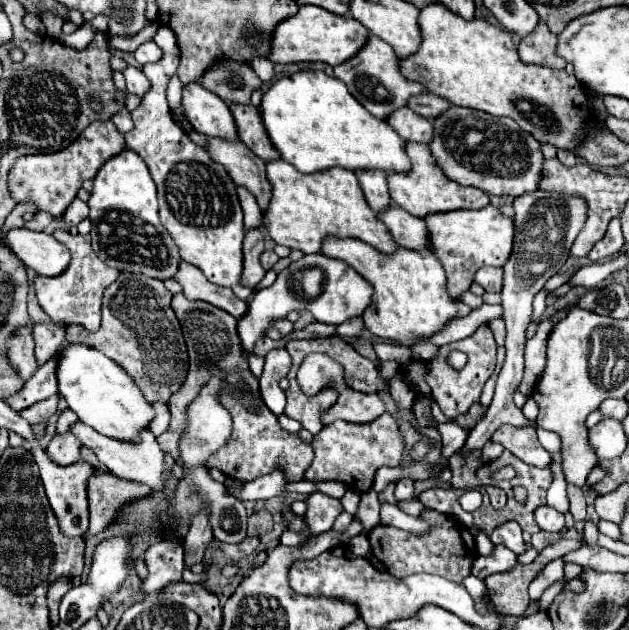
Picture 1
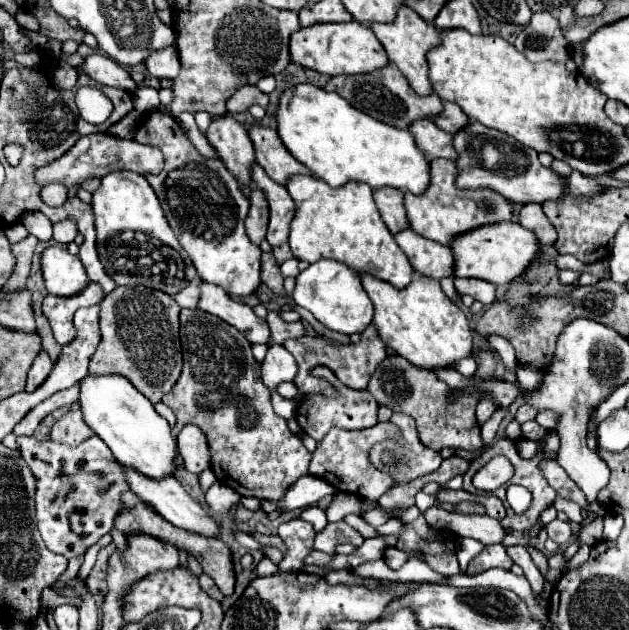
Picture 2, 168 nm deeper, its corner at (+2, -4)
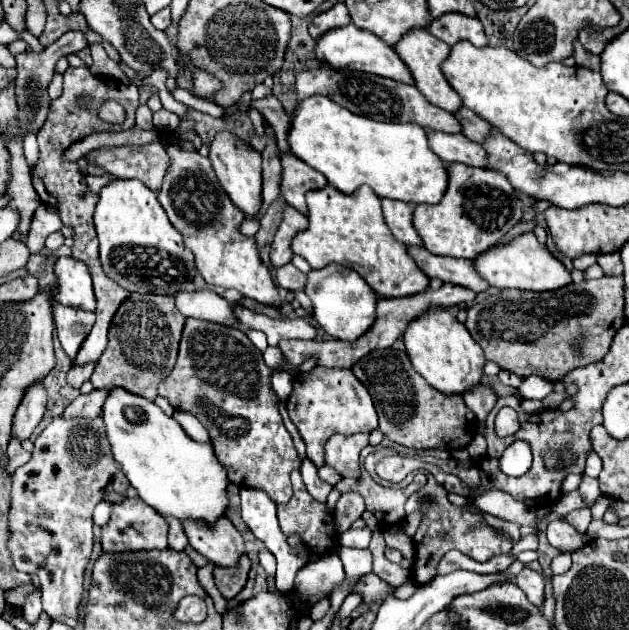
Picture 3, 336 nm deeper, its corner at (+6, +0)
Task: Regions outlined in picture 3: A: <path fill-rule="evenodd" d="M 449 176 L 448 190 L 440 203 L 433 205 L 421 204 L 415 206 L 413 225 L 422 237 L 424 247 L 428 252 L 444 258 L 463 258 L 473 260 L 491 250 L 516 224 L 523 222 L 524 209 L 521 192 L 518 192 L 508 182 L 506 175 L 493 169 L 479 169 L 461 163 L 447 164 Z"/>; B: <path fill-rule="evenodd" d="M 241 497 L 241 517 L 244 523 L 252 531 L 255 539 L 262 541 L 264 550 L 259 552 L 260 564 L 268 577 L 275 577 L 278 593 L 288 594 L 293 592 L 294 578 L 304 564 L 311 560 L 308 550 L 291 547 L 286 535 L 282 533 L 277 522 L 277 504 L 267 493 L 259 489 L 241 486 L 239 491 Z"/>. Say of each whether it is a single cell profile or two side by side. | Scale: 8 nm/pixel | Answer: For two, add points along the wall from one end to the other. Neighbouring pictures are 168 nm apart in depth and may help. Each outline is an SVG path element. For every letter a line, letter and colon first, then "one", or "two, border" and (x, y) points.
A: one
B: two, border (264, 549), (276, 561), (275, 576)

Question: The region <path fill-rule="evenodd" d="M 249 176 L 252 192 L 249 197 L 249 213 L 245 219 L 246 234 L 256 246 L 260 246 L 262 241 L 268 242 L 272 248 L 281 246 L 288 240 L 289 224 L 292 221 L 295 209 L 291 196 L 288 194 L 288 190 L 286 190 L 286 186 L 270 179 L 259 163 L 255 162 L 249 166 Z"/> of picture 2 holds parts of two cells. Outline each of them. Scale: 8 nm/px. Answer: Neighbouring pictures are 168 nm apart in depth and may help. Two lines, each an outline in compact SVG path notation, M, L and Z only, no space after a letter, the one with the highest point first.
M255 162L249 166L249 176L251 184L264 194L269 209L265 241L272 248L281 246L288 240L289 224L295 209L291 196L286 186L270 179L259 163Z
M253 185L251 188L252 192L249 197L250 208L245 219L245 231L250 241L254 245L260 246L262 241L265 241L267 233L269 209L261 190L257 190Z

